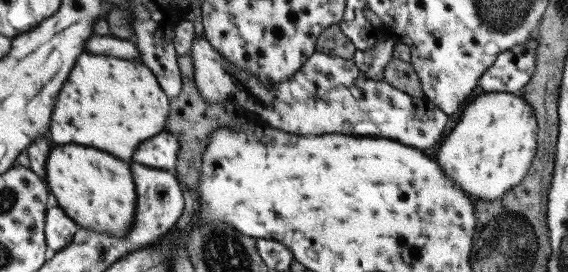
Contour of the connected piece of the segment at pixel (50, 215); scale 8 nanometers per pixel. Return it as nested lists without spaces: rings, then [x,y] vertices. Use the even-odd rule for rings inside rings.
[[[54,203],[46,207],[43,235],[50,254],[64,249],[72,239],[78,225]]]

